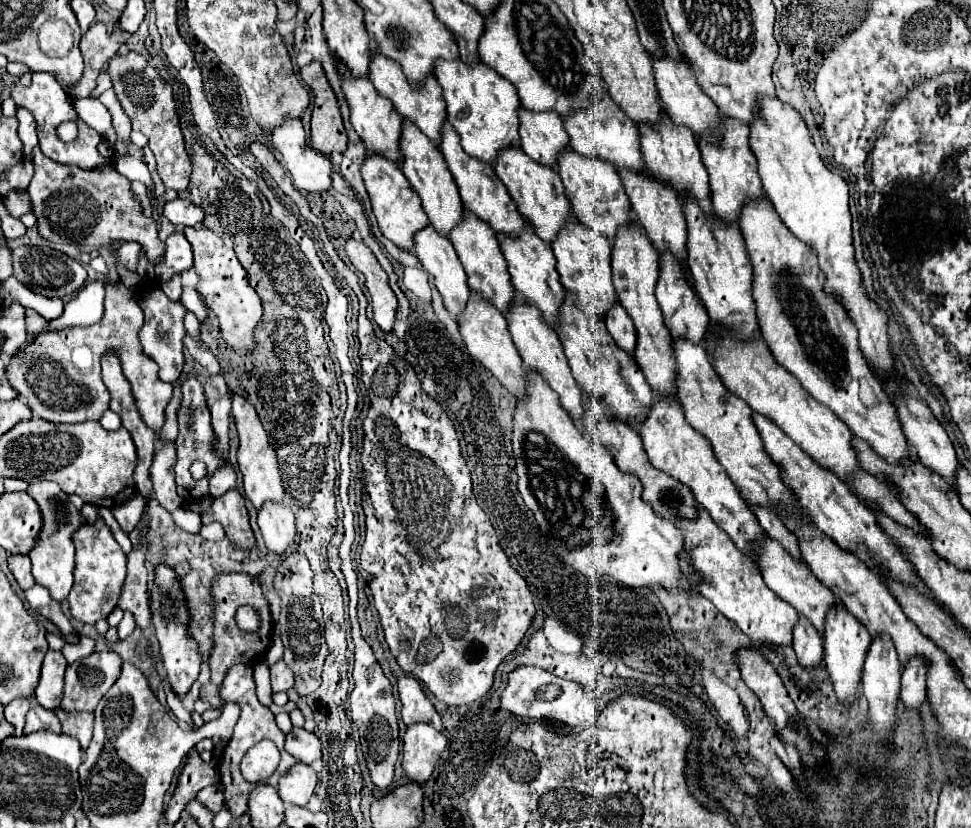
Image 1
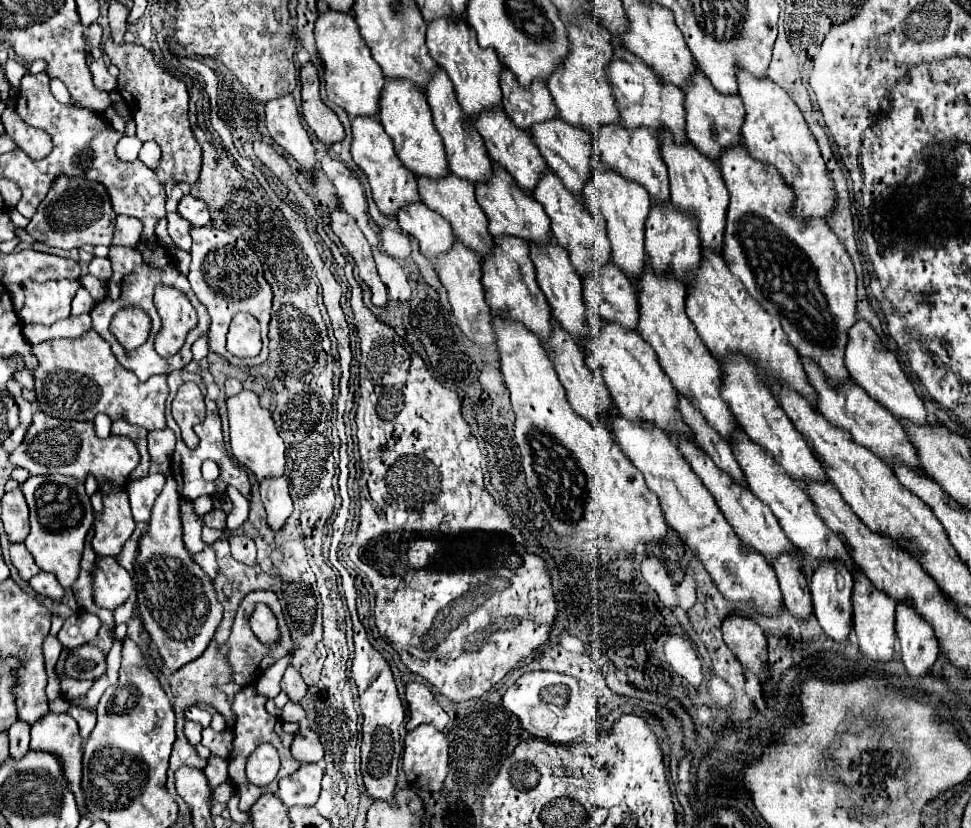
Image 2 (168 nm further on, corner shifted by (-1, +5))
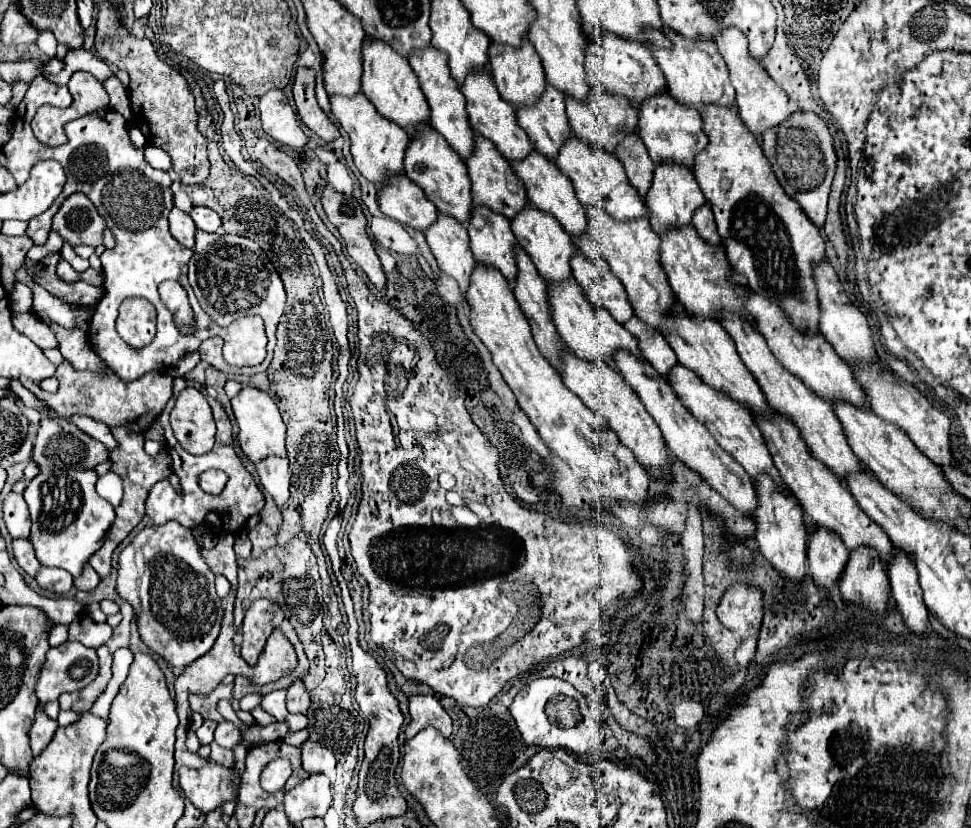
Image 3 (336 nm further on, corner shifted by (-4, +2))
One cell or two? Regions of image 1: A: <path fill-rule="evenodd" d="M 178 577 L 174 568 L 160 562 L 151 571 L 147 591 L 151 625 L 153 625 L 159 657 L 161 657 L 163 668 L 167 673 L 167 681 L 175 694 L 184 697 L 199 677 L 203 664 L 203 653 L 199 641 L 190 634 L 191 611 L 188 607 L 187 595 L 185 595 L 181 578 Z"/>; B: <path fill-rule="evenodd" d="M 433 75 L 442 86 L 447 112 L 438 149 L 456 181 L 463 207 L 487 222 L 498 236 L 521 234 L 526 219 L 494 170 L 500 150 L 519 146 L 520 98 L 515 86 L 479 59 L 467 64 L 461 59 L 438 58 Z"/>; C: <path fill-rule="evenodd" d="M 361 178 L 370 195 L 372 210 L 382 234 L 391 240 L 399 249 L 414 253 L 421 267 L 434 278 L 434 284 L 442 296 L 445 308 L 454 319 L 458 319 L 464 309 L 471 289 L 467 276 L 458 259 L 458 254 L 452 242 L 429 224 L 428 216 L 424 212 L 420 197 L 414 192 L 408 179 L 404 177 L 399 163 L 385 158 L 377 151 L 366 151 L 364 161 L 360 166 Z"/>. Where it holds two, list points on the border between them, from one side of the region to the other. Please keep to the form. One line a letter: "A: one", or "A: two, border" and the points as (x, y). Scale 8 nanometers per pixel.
A: one
B: two, border (447, 118), (447, 121), (459, 135), (461, 147), (469, 155), (493, 164)
C: two, border (428, 224), (424, 224), (412, 236), (413, 252)

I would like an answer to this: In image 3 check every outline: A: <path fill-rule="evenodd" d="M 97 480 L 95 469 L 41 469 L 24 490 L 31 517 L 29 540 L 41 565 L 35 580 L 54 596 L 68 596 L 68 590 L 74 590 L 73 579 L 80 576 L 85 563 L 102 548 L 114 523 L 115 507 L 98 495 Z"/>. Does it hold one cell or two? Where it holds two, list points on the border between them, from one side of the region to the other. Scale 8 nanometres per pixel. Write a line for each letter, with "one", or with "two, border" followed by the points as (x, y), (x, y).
A: two, border (41, 565), (62, 567), (73, 578)

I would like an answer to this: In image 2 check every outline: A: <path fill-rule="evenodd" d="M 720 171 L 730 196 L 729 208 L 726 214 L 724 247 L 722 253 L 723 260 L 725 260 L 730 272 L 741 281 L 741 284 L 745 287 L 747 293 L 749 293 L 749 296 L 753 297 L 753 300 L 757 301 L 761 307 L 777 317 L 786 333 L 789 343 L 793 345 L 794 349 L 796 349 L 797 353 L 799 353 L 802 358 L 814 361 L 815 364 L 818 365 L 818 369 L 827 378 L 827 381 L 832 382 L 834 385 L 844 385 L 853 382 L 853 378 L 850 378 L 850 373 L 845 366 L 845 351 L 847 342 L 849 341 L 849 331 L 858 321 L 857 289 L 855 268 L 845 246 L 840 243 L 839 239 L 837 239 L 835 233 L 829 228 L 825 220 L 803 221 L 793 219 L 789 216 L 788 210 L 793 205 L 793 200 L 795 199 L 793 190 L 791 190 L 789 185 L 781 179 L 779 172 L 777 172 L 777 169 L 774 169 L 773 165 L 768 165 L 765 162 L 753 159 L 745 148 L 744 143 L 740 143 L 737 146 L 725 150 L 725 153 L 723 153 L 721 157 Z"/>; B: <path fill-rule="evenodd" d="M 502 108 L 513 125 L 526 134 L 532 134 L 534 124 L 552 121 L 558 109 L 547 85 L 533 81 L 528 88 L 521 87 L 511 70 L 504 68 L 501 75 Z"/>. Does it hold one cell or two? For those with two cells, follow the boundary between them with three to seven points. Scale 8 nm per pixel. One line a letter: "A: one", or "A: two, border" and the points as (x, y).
A: one
B: one

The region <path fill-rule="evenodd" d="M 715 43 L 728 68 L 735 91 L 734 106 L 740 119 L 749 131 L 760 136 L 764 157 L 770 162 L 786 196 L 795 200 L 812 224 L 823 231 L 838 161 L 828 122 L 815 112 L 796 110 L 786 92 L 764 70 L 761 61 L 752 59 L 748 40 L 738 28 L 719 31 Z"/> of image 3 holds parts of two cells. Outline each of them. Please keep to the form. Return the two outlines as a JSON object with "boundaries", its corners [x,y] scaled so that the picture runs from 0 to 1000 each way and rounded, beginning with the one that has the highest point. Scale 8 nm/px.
{"boundaries":[[[[751,33],[740,37],[736,48],[738,60],[748,76],[751,95],[757,110],[757,129],[767,153],[777,163],[784,164],[786,158],[799,153],[806,149],[819,133],[819,128],[813,122],[809,111],[793,94],[793,91],[785,81],[784,74],[774,71],[771,63],[771,53],[765,39],[758,33]]],[[[819,133],[806,149],[786,158],[783,164],[787,190],[793,196],[809,237],[815,238],[840,275],[848,279],[862,194],[859,167],[853,147],[835,134]]]]}

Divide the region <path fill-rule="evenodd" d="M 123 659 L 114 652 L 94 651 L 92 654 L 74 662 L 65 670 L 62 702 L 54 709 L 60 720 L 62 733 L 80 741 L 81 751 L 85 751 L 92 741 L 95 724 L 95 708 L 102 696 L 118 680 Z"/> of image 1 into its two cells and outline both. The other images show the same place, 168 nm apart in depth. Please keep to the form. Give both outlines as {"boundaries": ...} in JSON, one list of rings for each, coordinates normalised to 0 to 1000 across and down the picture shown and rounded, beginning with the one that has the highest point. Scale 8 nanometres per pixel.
{"boundaries":[[[[97,786],[76,800],[67,809],[65,842],[62,856],[69,860],[95,860],[100,855],[105,841],[122,821],[127,796],[117,787]]],[[[58,855],[55,859],[62,870],[64,885],[82,895],[83,907],[88,907],[95,895],[98,862],[95,860],[69,860]]]]}

